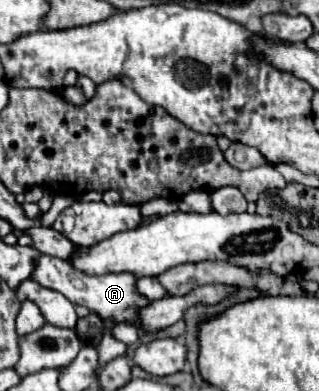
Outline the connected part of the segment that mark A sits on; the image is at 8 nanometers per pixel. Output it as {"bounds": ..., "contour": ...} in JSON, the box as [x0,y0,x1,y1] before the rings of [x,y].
{"bounds":[31,256,151,328],"contour":[[[41,256],[37,262],[37,268],[31,276],[35,282],[39,282],[45,288],[57,290],[63,296],[67,296],[73,304],[81,304],[85,308],[89,308],[89,312],[99,314],[103,320],[109,320],[113,324],[121,324],[121,322],[129,322],[135,328],[141,326],[141,318],[139,312],[151,304],[151,300],[143,294],[139,294],[137,290],[137,276],[131,272],[123,272],[123,274],[103,274],[103,276],[87,276],[79,270],[75,270],[71,264],[67,264],[67,260],[59,260],[53,256]]]}

